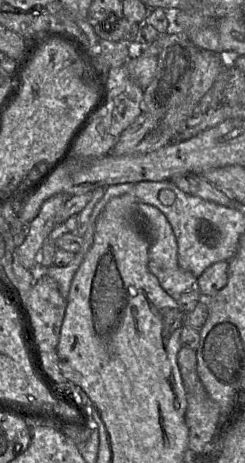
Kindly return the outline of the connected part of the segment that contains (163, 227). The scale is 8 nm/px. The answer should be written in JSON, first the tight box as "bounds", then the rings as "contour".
{"bounds":[140,201,197,302],"contour":[[[140,201],[140,210],[152,227],[152,241],[148,254],[148,269],[157,277],[161,287],[177,302],[181,295],[196,287],[197,277],[178,264],[178,245],[173,229],[165,215],[156,207]]]}

